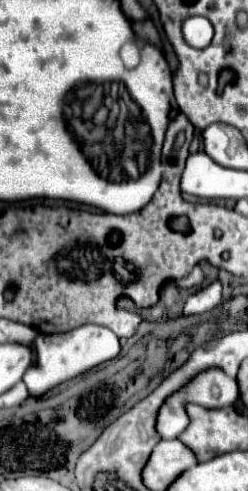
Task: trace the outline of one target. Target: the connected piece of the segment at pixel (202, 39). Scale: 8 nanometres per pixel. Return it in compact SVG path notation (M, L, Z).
M192 16L184 22L184 38L186 42L190 42L192 46L200 46L200 48L206 48L212 40L212 24L208 22L208 18L202 18L202 16Z

